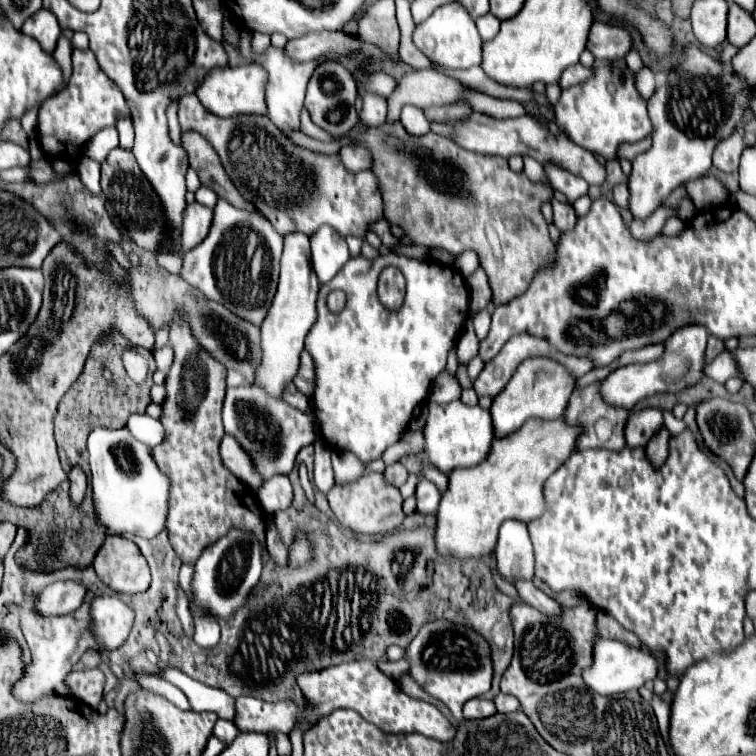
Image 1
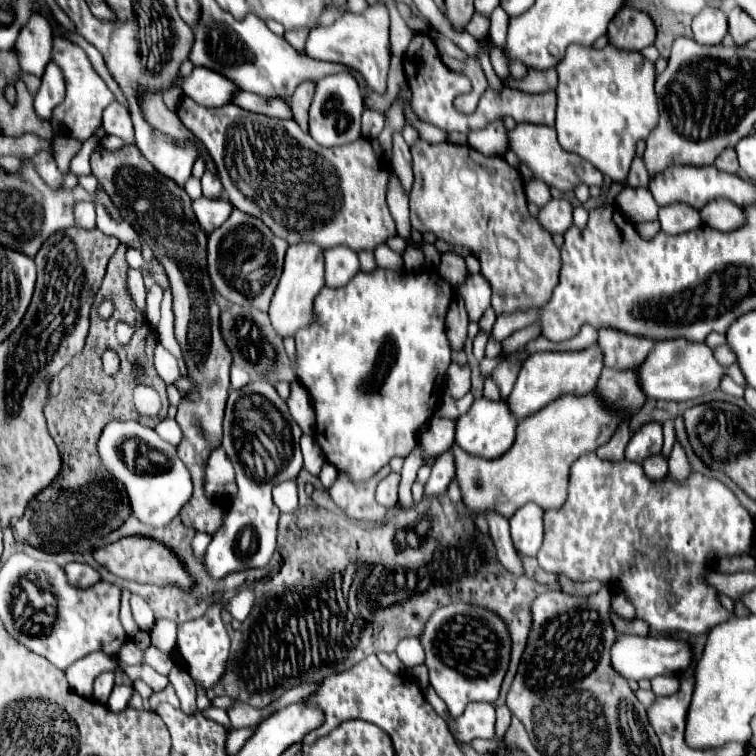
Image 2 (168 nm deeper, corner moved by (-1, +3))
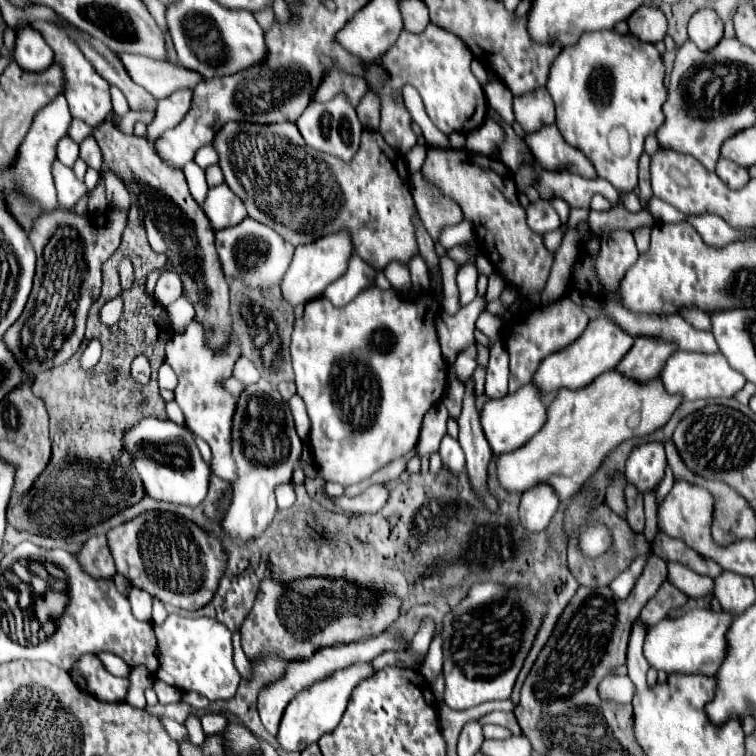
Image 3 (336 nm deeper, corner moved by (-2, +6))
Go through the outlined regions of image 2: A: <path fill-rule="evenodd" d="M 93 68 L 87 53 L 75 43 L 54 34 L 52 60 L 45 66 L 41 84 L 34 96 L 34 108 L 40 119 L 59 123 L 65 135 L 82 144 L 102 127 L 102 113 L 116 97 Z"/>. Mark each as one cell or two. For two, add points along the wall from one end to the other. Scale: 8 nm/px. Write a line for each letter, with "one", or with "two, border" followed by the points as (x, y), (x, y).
A: two, border (51, 60), (61, 69), (65, 93), (61, 101), (51, 111), (50, 119)

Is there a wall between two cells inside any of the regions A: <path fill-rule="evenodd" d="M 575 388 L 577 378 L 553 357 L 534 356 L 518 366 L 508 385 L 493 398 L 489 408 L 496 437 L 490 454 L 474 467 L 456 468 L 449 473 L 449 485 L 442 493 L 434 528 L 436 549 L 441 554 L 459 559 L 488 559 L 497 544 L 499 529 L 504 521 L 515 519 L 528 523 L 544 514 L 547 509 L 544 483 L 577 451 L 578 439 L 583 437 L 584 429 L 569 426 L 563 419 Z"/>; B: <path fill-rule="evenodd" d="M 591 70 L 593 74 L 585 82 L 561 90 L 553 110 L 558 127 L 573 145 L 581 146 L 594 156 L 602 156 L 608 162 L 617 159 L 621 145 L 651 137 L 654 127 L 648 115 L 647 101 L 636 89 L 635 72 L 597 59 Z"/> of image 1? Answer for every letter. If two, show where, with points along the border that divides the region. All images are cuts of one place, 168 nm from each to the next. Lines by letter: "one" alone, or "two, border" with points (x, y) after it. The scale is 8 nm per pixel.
A: two, border (562, 418), (557, 417), (551, 420), (529, 418), (518, 429), (496, 438)
B: one

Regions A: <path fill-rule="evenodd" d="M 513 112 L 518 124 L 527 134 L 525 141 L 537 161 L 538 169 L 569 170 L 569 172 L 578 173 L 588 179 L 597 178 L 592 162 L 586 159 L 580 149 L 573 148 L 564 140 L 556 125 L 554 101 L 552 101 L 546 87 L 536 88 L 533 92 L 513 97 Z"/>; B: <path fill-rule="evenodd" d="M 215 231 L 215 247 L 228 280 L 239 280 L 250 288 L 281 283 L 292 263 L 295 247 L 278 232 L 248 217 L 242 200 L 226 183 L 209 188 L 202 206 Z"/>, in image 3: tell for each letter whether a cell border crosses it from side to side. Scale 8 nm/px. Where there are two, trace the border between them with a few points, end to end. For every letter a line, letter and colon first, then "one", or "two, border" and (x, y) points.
A: two, border (555, 123), (545, 125), (527, 135)
B: two, border (247, 217), (235, 225), (215, 231)

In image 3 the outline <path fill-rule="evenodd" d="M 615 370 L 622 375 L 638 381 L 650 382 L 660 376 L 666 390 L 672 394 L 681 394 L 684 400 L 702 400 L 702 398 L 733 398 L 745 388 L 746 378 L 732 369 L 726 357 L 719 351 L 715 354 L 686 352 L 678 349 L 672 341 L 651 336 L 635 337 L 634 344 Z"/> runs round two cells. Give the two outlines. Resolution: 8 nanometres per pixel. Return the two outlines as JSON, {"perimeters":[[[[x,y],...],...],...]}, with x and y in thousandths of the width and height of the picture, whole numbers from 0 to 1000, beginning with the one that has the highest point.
{"perimeters":[[[[844,444],[840,446],[836,460],[817,480],[813,489],[844,507],[860,505],[874,495],[884,474],[896,463],[898,463],[897,456],[889,451]]],[[[896,463],[886,470],[874,495],[881,516],[889,521],[901,521],[905,529],[929,529],[929,526],[970,526],[985,513],[987,500],[968,488],[960,472],[951,464],[946,468],[907,466]]]]}

